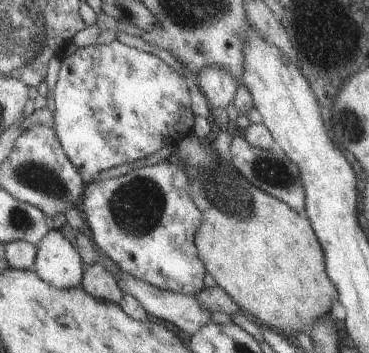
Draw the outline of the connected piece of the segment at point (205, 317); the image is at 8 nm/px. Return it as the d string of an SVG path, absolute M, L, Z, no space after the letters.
M122 271L117 280L121 291L132 295L147 315L161 318L187 334L193 335L212 320L212 313L201 306L195 295L159 291Z

